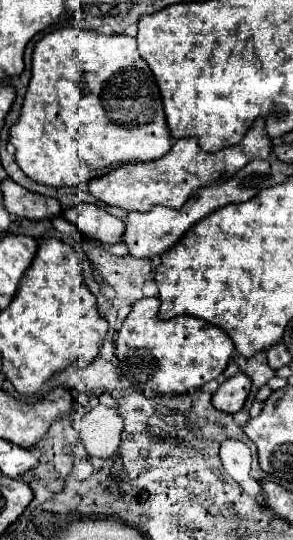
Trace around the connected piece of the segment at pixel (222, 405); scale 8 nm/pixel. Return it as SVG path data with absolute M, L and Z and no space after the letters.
M236 374L228 380L224 380L220 384L220 388L212 394L212 404L214 408L222 410L222 412L228 412L228 414L234 414L238 410L242 410L248 394L250 394L250 378L246 374Z

